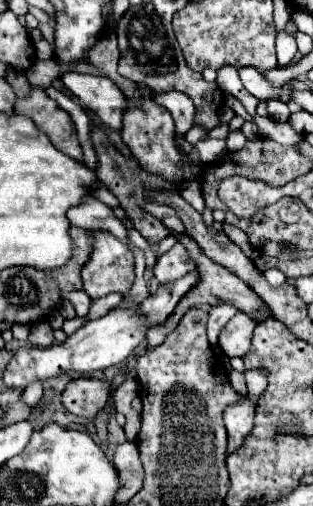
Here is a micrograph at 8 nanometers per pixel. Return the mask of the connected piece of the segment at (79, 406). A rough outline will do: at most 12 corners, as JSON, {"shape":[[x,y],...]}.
{"shape":[[76,378],[62,404],[76,416],[96,416],[108,400],[108,384]]}

